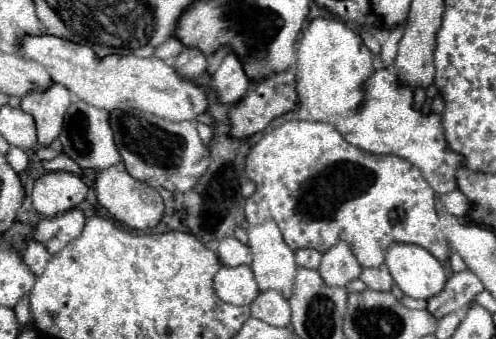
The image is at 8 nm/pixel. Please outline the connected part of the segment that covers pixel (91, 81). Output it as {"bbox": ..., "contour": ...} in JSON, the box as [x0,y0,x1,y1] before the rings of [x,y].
{"bbox":[20,34,208,122],"contour":[[[50,34],[22,36],[20,52],[22,56],[40,62],[50,72],[52,80],[66,86],[72,92],[72,96],[96,108],[104,108],[108,112],[118,108],[120,110],[138,108],[142,112],[150,112],[160,118],[180,122],[196,118],[208,106],[204,88],[192,84],[190,80],[180,78],[172,66],[164,64],[164,60],[158,60],[154,56],[138,58],[130,54],[128,56],[110,54],[98,58],[90,46],[74,44],[70,40]]]}

